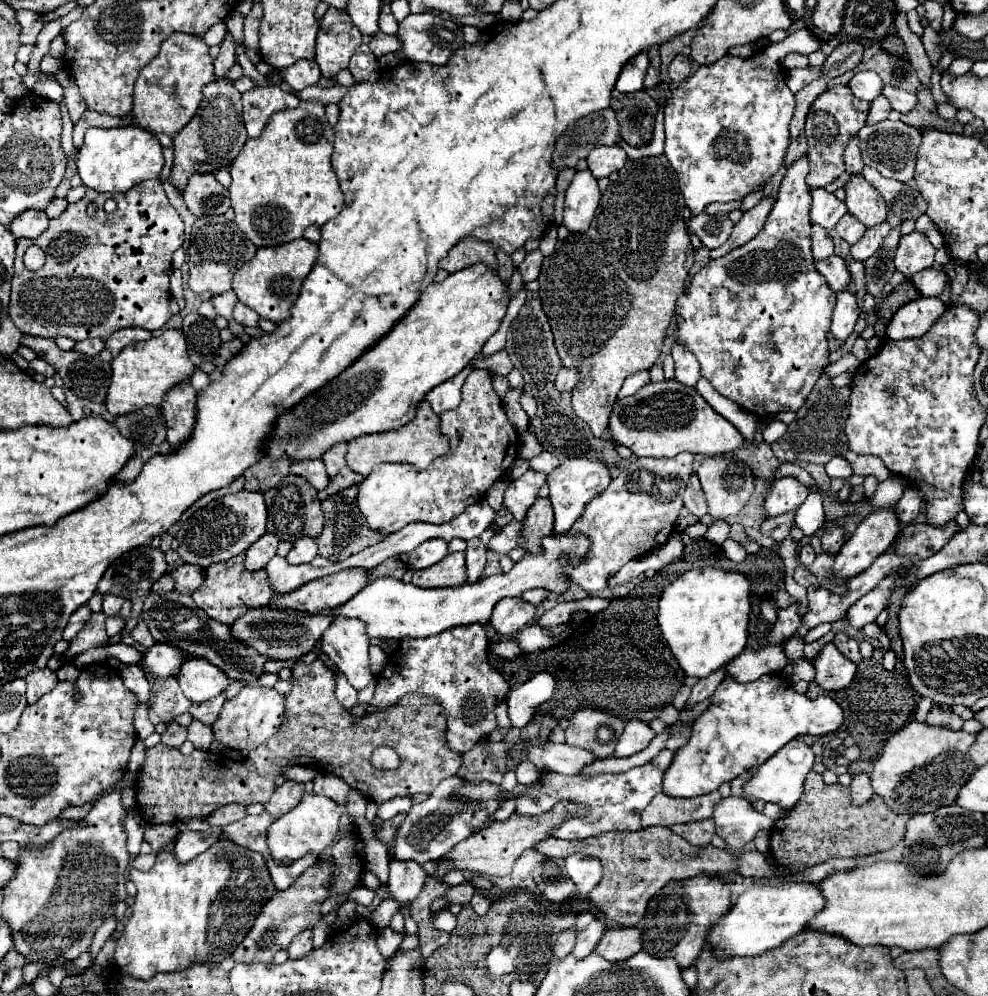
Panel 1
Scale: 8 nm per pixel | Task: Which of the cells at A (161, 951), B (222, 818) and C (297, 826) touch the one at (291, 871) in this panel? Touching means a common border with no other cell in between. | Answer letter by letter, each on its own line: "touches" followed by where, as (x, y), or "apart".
A: touches (269, 874)
B: apart
C: touches (292, 861)

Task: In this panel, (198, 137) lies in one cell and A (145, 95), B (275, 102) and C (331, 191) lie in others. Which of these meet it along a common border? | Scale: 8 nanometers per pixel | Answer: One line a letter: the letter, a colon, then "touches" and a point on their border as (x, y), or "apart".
A: touches (196, 109)
B: touches (242, 115)
C: touches (239, 152)

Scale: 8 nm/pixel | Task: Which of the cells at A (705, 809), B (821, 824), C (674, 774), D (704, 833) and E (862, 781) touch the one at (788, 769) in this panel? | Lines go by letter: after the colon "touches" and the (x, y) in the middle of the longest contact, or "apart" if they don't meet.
A: apart
B: touches (803, 791)
C: touches (775, 752)
D: apart
E: apart

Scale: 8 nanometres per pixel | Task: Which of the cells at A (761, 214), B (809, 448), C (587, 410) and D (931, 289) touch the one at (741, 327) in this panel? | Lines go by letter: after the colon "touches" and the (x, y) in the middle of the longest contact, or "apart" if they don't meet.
A: touches (750, 239)
B: touches (811, 390)
C: touches (675, 304)
D: apart

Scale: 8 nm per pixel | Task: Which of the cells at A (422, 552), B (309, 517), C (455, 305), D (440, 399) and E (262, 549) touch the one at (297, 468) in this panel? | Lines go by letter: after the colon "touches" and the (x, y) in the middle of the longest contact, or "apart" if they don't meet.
A: apart
B: touches (306, 480)
C: touches (306, 459)
D: apart
E: apart

